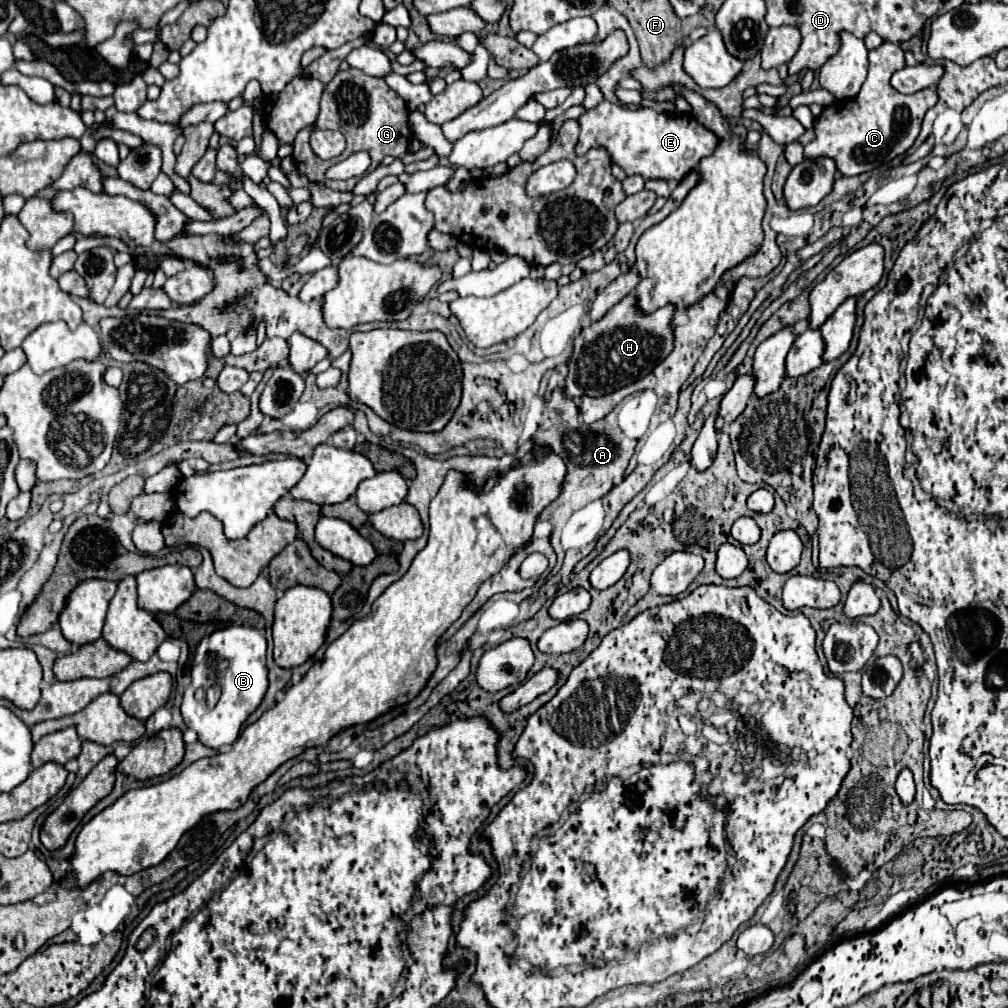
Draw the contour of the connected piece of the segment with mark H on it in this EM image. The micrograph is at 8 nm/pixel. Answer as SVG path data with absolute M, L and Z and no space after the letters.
M629 293L601 321L585 327L575 339L575 351L569 359L569 375L563 385L565 397L601 397L649 375L673 349L673 309L673 305L667 305L651 315L643 315Z

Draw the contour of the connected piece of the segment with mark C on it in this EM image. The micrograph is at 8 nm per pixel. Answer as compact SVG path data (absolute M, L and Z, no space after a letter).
M883 41L877 49L869 51L869 75L861 91L853 99L837 99L825 107L815 119L815 139L805 145L805 157L831 157L837 169L851 177L873 171L895 157L903 155L917 139L923 115L939 101L935 89L921 89L903 95L891 87L891 75L905 65L903 49L897 43Z

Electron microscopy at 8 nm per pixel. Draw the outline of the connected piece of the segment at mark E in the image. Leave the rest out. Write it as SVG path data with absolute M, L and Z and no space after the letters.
M599 103L595 109L587 111L585 117L579 119L581 137L577 145L577 153L585 153L591 147L607 147L611 159L619 163L627 175L641 175L647 179L665 179L665 181L681 181L691 169L699 165L699 161L715 151L719 139L713 131L705 129L695 117L679 115L679 113L657 113L655 109L625 109L613 103Z

